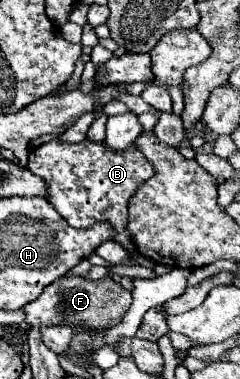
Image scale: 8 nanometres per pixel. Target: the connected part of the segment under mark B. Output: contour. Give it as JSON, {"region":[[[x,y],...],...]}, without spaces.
{"region":[[[52,140],[46,142],[44,148],[36,148],[28,160],[28,168],[48,182],[48,200],[70,226],[84,228],[98,220],[108,220],[116,230],[112,240],[122,244],[126,250],[136,252],[126,228],[128,200],[138,186],[152,176],[152,166],[134,146],[130,146],[126,152],[110,152],[104,148],[104,144],[86,140],[80,144],[62,144]]]}

